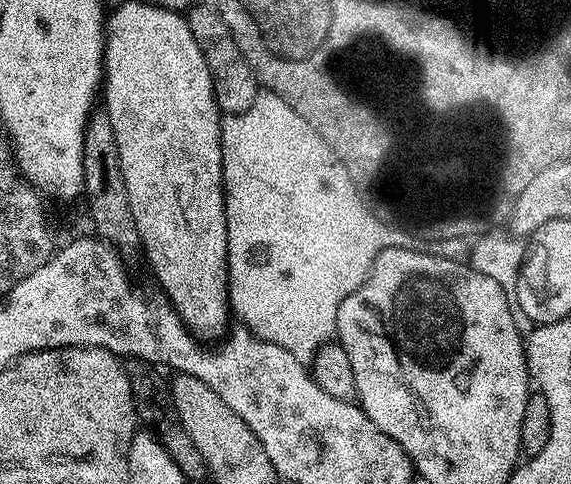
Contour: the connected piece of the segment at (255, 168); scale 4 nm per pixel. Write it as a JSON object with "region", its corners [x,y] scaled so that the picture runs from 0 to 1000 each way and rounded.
{"region":[[[471,188],[454,190],[452,200],[426,233],[406,233],[387,244],[389,252],[389,388],[396,395],[396,467],[399,469],[399,568],[403,570],[403,636],[408,653],[417,653],[426,674],[447,696],[497,717],[518,742],[541,750],[550,729],[564,713],[580,711],[592,686],[592,645],[595,626],[629,597],[648,564],[651,543],[674,514],[687,514],[683,498],[697,490],[676,490],[676,463],[671,450],[651,438],[625,382],[613,372],[604,347],[578,306],[564,293],[553,269],[511,223],[496,200]]]}

